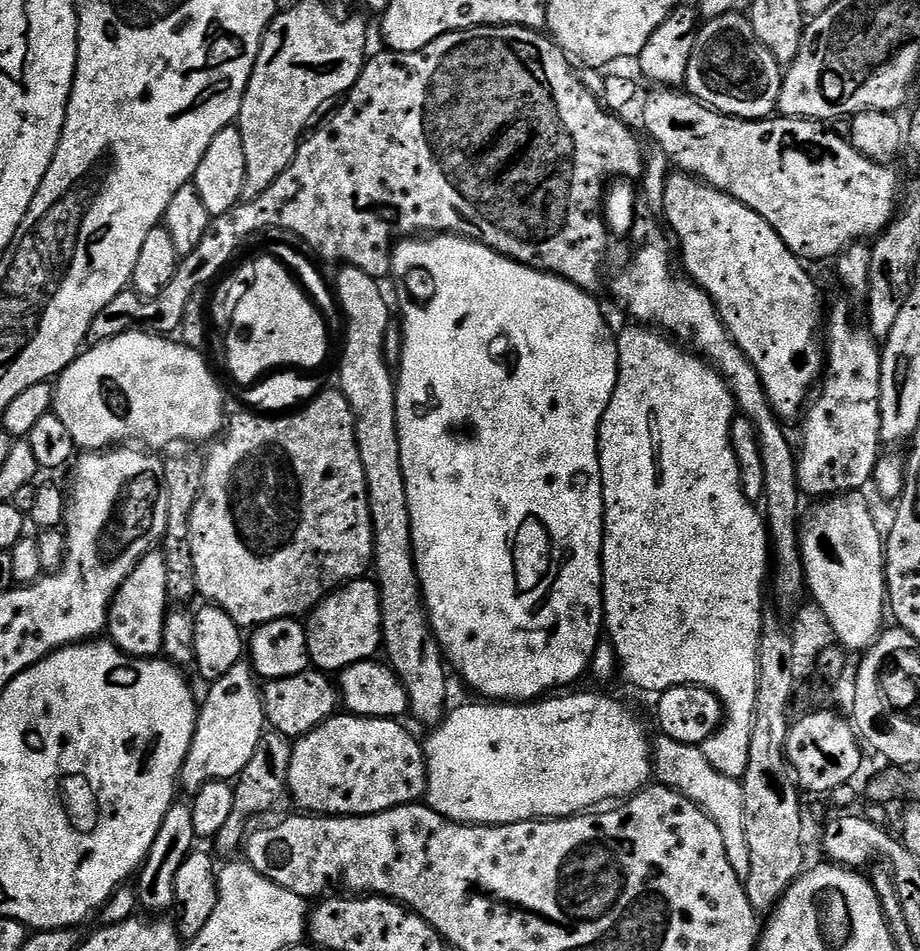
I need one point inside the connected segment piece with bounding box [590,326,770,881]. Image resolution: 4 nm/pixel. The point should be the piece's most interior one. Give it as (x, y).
(685, 552)

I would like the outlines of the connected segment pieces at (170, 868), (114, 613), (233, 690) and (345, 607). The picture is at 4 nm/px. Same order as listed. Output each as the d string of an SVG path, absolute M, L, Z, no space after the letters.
M174 802L170 810L166 810L166 818L162 818L162 826L158 826L154 846L150 846L148 857L138 869L138 875L134 880L134 891L139 907L149 908L149 913L164 914L168 907L176 904L174 894L174 882L182 862L194 850L194 842L197 843L198 837L194 830L194 814L192 813L191 803Z
M153 550L140 559L126 582L122 582L122 586L116 591L116 597L108 607L107 635L120 651L137 660L159 657L164 650L164 622L169 611L166 558L163 551Z
M251 663L235 664L233 668L226 670L226 674L222 678L211 681L209 688L212 689L205 696L202 696L202 703L196 713L194 738L190 742L190 750L186 754L186 762L182 766L178 781L179 787L183 791L185 788L188 794L202 790L202 786L215 780L235 781L240 772L246 770L246 762L250 762L250 758L254 758L254 750L258 750L258 742L264 737L266 731L264 697Z
M372 578L352 580L331 592L312 609L306 620L308 659L317 669L339 674L363 660L371 660L382 648L380 589Z

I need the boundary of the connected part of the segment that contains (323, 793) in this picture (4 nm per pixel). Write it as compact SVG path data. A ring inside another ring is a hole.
M337 714L329 718L325 724L320 724L314 730L310 730L305 736L299 737L292 746L290 774L286 781L287 791L288 788L292 791L292 800L300 807L297 809L317 816L369 816L370 814L378 814L391 808L397 808L403 804L417 803L428 790L428 767L424 761L424 749L421 741L419 739L415 740L400 723L401 721L399 719L372 720L368 716Z

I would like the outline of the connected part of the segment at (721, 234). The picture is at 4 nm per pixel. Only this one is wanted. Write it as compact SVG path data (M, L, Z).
M669 175L663 217L668 218L670 230L678 234L678 254L684 258L683 271L693 284L698 285L715 302L716 312L725 330L756 368L766 390L766 398L776 411L777 418L782 422L799 421L826 368L821 336L826 320L826 304L824 308L819 286L804 269L807 268L805 261L793 254L782 238L778 238L774 226L770 226L766 218L754 214L750 206L738 202L722 190L711 188L695 176Z

